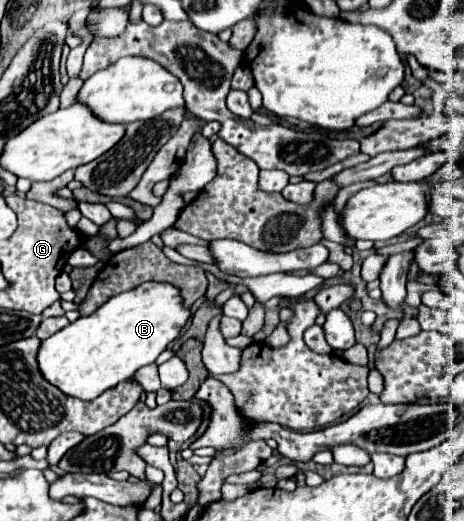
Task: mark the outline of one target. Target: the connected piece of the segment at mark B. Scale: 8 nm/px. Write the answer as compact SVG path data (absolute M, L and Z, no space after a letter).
M146 282L110 298L94 314L80 316L44 340L38 352L38 364L44 378L64 394L94 400L104 390L132 378L138 368L156 362L168 344L180 336L180 330L190 318L192 310L184 306L180 288L168 282Z

